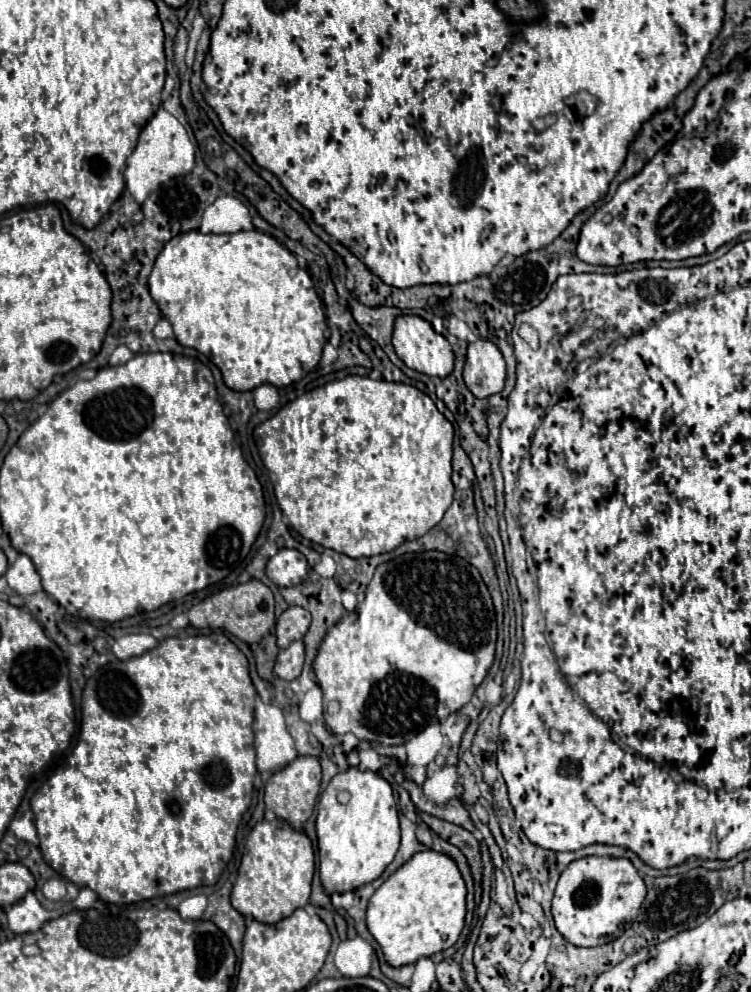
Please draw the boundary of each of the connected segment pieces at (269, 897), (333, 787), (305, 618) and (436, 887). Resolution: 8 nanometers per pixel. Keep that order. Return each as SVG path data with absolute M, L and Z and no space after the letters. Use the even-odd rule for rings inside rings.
M262 820L246 838L246 850L232 888L232 906L246 918L276 924L310 900L314 876L314 850L310 838L286 820Z
M348 768L338 772L318 802L318 858L320 878L328 894L356 890L360 884L376 880L392 862L400 846L400 826L394 790L380 772ZM348 792L348 802L340 802L338 794Z
M290 606L276 622L278 648L288 648L292 642L302 640L310 626L310 612L300 606Z
M436 850L416 852L408 862L404 862L396 872L392 872L370 898L368 912L366 912L366 924L368 924L370 934L382 946L386 962L396 968L404 966L404 964L414 964L416 960L420 960L424 956L434 956L434 954L454 946L464 928L464 918L466 918L464 878L462 878L456 862L448 854L436 852Z

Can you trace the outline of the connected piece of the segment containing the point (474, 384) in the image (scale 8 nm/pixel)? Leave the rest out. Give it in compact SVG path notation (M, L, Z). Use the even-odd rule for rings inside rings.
M478 338L468 344L464 384L476 398L488 398L504 388L506 364L502 352L490 340Z

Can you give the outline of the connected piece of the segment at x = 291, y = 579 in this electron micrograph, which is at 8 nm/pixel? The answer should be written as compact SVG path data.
M280 548L266 564L266 576L276 586L298 586L308 576L308 560L294 548Z

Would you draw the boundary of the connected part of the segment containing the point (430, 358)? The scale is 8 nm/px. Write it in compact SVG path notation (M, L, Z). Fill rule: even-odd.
M402 314L396 318L394 322L394 332L392 332L392 346L398 354L398 358L412 370L418 370L422 374L428 374L428 376L438 376L438 378L446 378L452 368L454 368L454 352L452 352L452 346L450 342L434 332L432 324L420 316L414 316L414 314Z

